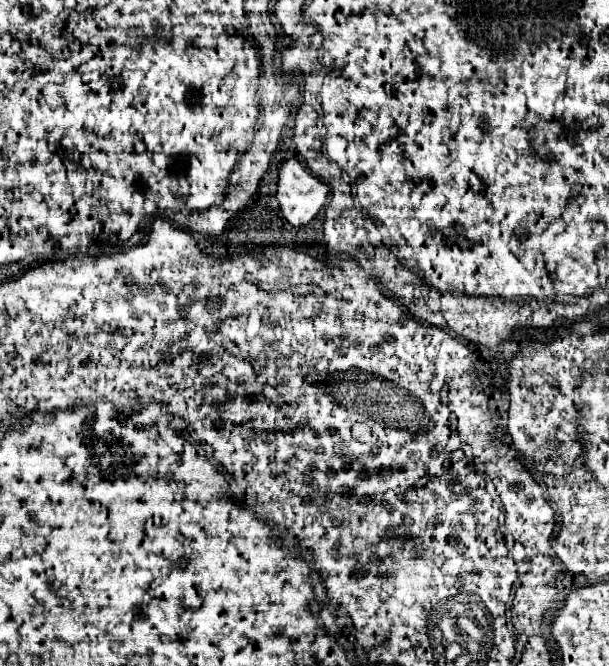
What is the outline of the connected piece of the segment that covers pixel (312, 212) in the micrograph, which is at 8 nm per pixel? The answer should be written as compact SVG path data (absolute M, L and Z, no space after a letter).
M292 158L280 168L276 198L284 218L292 226L310 224L322 210L328 192L328 186L312 176L312 172L308 172L298 160Z

